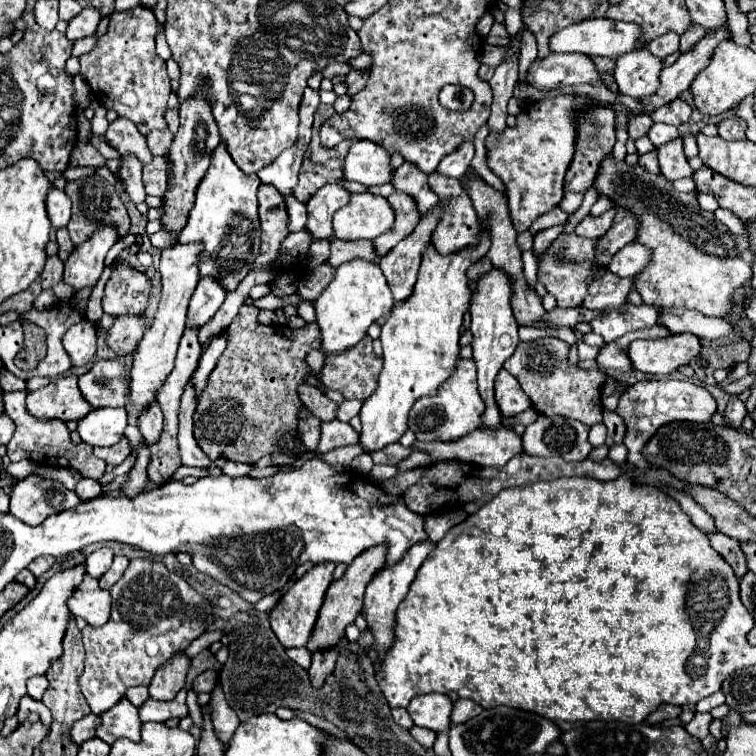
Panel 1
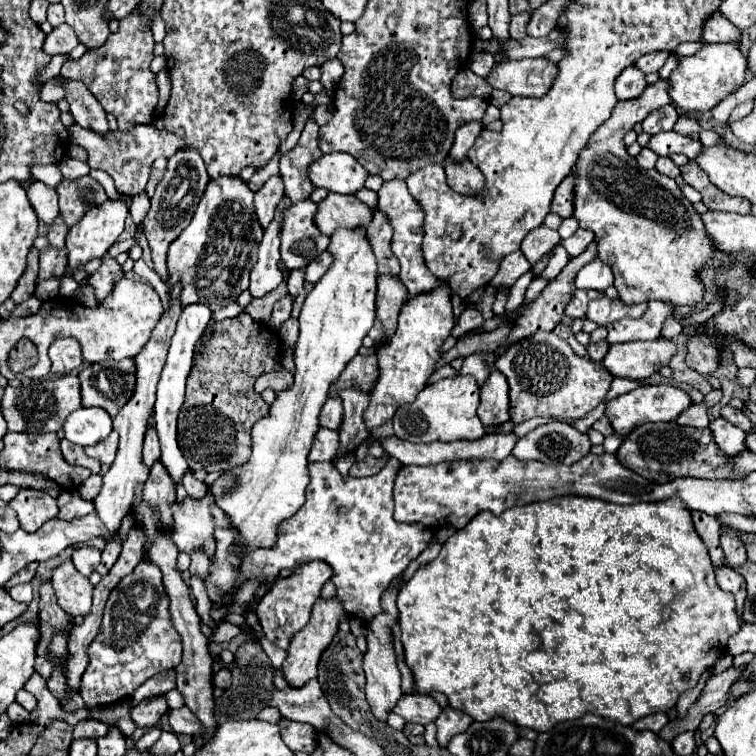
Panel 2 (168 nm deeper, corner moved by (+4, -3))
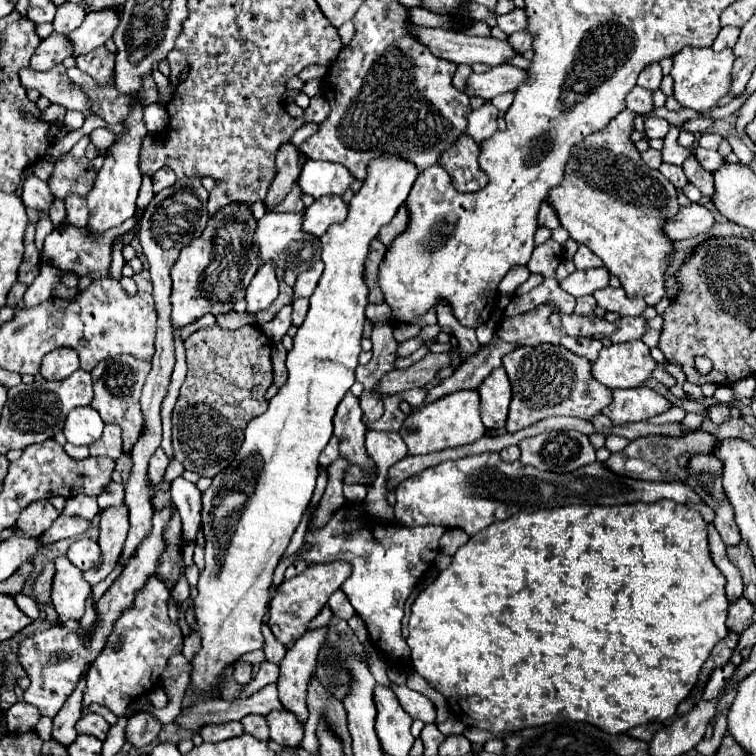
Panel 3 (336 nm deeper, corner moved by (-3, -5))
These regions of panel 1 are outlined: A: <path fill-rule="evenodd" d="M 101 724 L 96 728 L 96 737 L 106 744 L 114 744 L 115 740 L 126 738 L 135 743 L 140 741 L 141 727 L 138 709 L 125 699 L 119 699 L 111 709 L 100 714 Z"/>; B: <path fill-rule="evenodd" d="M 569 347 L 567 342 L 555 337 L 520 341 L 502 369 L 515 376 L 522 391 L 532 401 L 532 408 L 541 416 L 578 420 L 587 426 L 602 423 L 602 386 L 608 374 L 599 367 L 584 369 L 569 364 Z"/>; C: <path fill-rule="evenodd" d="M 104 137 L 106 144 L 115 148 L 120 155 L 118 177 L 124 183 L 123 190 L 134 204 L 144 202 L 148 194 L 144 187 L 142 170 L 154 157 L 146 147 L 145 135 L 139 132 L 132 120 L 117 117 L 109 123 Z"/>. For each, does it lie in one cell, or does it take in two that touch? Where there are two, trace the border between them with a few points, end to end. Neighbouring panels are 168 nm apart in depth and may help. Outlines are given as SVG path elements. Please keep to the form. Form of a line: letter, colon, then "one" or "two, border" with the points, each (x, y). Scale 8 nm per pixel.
A: one
B: one
C: two, border (120, 156), (132, 154), (143, 165)

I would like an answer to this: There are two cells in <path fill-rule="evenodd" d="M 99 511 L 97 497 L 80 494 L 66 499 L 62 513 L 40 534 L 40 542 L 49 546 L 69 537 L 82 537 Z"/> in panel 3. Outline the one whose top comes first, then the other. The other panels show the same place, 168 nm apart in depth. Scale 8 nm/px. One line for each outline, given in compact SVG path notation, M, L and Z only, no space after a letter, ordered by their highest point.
M80 494L66 499L66 505L64 505L61 514L91 521L99 511L97 497Z
M60 514L59 517L56 518L56 521L40 534L39 540L49 546L63 539L68 539L69 537L76 539L85 535L90 524L90 521L86 519L80 517L67 517Z

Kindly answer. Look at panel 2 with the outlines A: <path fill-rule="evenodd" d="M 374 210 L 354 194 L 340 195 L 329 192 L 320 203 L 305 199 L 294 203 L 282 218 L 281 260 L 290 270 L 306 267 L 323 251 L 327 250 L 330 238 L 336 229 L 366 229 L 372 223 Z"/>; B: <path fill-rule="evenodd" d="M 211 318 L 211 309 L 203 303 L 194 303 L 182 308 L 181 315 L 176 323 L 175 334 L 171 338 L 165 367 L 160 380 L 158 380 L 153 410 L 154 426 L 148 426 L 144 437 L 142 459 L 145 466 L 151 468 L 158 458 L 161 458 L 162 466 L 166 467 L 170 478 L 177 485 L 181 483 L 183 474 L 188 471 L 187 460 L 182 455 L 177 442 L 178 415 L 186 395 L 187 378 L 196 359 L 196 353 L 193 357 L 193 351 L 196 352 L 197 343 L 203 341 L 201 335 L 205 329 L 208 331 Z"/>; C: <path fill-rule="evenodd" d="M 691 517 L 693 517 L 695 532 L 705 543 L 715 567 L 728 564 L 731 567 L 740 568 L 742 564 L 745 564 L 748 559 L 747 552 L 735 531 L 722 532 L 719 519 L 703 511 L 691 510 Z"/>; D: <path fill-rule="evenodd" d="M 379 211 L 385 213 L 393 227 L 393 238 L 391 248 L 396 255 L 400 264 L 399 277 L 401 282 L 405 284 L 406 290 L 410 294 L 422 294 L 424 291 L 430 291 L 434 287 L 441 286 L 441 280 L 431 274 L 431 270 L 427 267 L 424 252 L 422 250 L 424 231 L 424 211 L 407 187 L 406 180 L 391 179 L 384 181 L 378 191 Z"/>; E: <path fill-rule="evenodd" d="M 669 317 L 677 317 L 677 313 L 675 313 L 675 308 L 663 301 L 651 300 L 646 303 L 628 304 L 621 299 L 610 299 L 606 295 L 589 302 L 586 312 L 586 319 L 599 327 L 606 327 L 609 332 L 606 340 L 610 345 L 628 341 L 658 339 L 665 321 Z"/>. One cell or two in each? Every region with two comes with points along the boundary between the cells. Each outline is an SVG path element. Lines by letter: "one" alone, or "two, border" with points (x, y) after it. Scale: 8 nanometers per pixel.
A: two, border (318, 203), (313, 221), (323, 234), (330, 237)
B: two, border (154, 425), (157, 441), (160, 446), (160, 457)
C: two, border (722, 532), (719, 535), (719, 543), (726, 563)
D: one
E: two, border (648, 302), (640, 316), (636, 318), (623, 317), (614, 320), (607, 327)

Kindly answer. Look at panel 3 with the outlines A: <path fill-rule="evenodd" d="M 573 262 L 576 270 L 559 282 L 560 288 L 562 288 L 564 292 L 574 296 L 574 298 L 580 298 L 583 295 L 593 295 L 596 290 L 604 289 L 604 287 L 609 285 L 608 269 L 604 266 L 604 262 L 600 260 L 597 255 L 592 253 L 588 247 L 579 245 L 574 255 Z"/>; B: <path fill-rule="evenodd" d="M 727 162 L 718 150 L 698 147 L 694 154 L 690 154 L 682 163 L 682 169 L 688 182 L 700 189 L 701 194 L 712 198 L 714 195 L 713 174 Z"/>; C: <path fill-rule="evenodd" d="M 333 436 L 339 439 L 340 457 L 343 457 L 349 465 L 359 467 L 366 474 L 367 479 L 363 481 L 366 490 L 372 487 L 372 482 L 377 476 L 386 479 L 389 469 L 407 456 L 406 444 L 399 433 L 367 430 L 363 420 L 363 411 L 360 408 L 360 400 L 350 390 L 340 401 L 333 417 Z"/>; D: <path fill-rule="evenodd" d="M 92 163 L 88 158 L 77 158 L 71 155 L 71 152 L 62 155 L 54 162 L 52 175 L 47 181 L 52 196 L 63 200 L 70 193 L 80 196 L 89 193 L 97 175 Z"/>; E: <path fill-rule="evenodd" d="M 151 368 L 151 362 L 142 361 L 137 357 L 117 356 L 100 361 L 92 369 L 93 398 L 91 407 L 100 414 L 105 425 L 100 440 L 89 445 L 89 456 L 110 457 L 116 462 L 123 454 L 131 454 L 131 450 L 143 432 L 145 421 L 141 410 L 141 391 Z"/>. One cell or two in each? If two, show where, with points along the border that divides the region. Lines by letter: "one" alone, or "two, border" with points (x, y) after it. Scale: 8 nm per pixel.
A: two, border (603, 266), (589, 268), (576, 270)
B: two, border (694, 153), (695, 158), (708, 171), (713, 173)
C: two, border (366, 429), (364, 433), (364, 449), (375, 465), (377, 475)
D: one
E: two, border (104, 423), (115, 423), (119, 427), (123, 453)

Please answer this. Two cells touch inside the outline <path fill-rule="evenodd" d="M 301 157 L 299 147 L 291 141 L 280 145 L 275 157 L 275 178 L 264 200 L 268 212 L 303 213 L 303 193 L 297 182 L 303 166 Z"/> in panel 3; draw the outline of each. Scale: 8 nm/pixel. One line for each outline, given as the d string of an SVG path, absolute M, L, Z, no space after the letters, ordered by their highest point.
M291 141L280 145L280 150L275 157L275 178L270 184L267 197L264 200L267 207L277 205L290 193L292 185L299 179L303 166L301 157L303 156L299 147L295 147Z
M296 182L292 185L292 189L285 199L275 206L269 206L267 211L277 213L303 213L305 207L304 203L302 203L302 196L302 190L300 190L300 186Z

